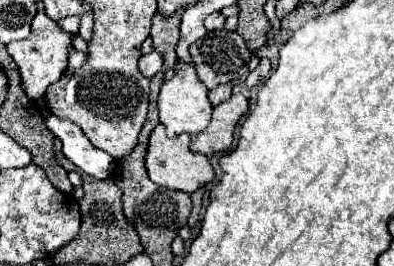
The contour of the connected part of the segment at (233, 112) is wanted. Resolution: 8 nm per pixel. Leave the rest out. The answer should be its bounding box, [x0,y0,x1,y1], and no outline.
[190,93,248,157]

